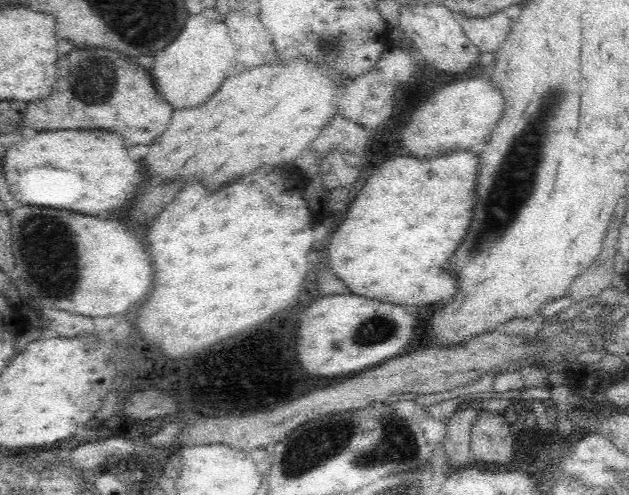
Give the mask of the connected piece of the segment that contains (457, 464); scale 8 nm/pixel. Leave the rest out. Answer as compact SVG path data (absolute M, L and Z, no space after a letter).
M464 401L453 411L453 415L446 420L446 434L442 441L444 451L448 457L448 466L451 470L464 467L472 460L470 433L473 421L482 412L479 408L470 405L472 401Z

